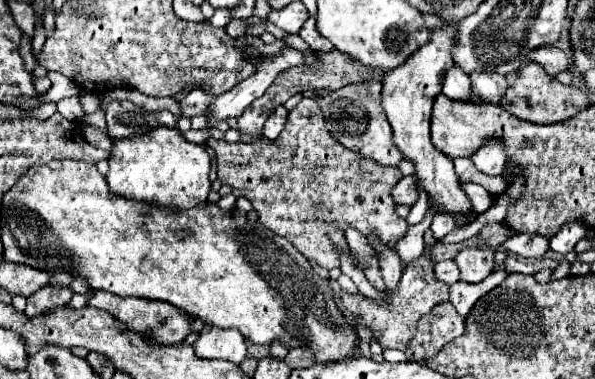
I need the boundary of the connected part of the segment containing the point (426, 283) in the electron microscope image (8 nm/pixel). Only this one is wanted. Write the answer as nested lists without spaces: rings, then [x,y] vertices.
[[[417,258],[413,264],[403,268],[403,276],[397,290],[387,294],[387,306],[379,306],[365,296],[353,296],[349,292],[343,294],[345,306],[357,314],[357,324],[369,326],[373,330],[373,336],[379,340],[383,348],[397,348],[397,350],[407,348],[419,318],[429,314],[433,306],[447,300],[449,300],[449,286],[443,286],[443,282],[435,278],[433,262],[429,258]]]

